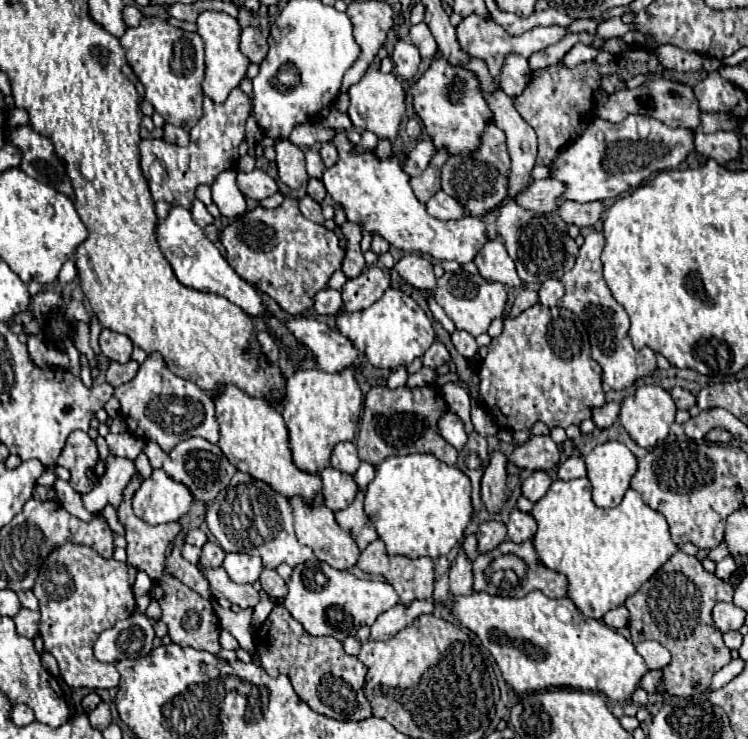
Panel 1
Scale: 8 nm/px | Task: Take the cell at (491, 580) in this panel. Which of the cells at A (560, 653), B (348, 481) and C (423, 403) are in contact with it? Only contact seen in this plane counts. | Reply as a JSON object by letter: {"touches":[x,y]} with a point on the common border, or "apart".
{"A":{"touches":[522,596]},"B":"apart","C":"apart"}

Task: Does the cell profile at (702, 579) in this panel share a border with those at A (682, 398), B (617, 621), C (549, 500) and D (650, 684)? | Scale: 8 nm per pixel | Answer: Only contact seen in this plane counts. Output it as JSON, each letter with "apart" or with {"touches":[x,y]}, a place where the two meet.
{"A":"apart","B":{"touches":[628,614]},"C":{"touches":[649,577]},"D":{"touches":[659,681]}}

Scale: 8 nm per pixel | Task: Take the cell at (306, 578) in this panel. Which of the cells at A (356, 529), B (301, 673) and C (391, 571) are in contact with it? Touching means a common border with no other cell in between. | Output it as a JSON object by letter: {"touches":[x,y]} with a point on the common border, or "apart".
{"A":"apart","B":{"touches":[304,628]},"C":{"touches":[394,589]}}

